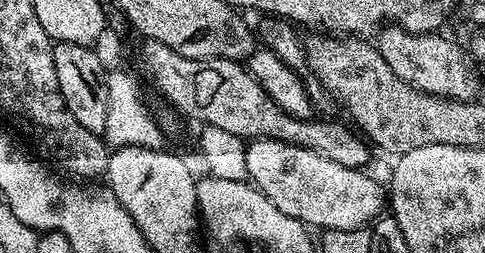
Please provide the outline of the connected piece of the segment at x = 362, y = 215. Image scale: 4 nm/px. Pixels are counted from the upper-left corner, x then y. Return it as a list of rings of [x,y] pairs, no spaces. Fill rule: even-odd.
[[[256,138],[255,141],[249,142],[245,146],[245,165],[247,167],[247,178],[256,186],[257,189],[263,191],[266,194],[267,198],[270,199],[272,203],[283,214],[290,215],[291,218],[298,219],[300,222],[305,225],[314,228],[318,227],[319,230],[356,230],[362,229],[368,226],[371,226],[373,222],[377,220],[385,212],[386,209],[386,189],[379,185],[372,177],[367,177],[367,172],[352,169],[344,168],[341,164],[333,163],[328,159],[321,157],[314,153],[314,151],[309,151],[306,148],[298,147],[296,144],[286,143],[282,140],[262,140]]]

